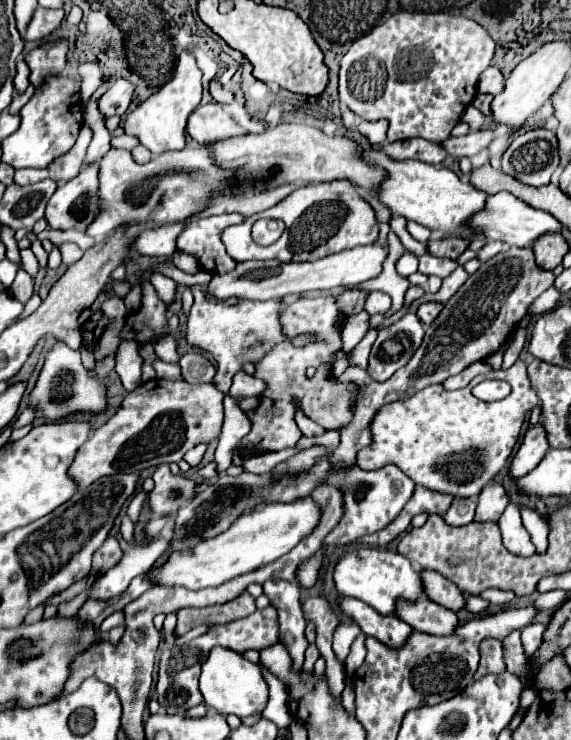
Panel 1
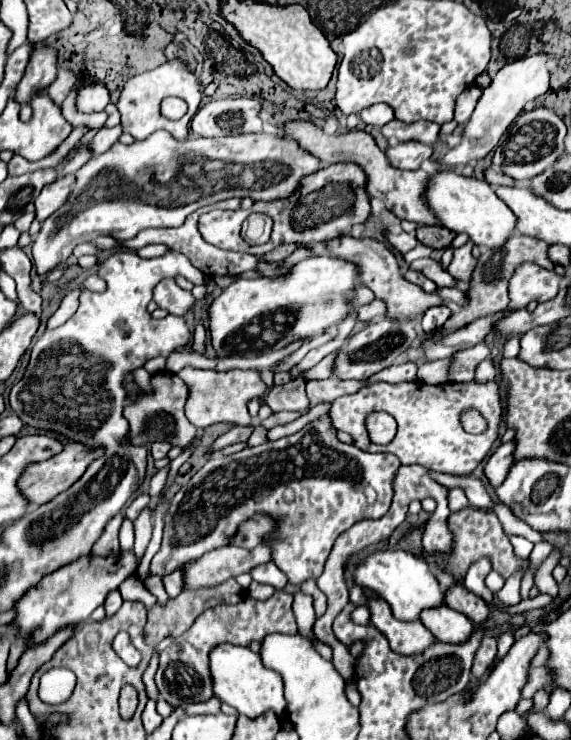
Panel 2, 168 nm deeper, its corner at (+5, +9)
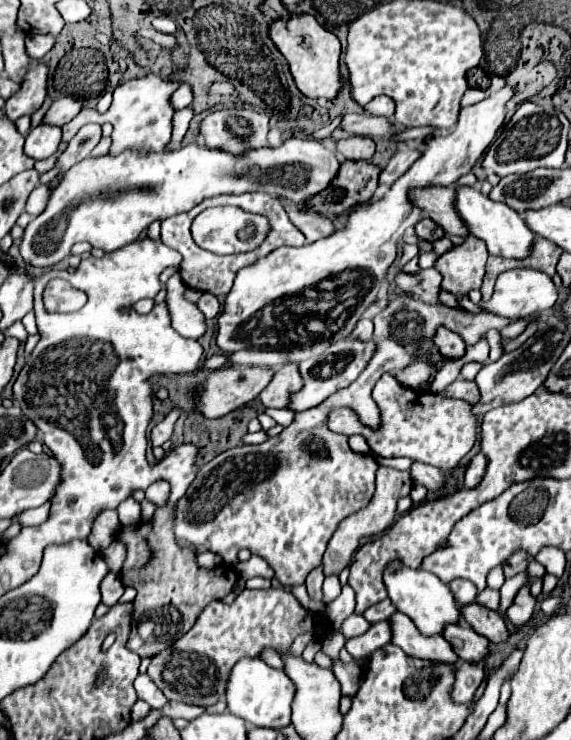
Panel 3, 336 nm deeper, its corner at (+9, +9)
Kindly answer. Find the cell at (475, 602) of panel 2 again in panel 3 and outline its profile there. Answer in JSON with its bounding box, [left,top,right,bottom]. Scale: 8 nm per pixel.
[460,602,508,642]

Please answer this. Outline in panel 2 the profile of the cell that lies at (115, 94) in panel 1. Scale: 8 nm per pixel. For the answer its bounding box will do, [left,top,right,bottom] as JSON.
[76,82,110,112]

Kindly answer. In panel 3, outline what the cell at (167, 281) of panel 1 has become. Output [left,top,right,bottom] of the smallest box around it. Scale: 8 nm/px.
[166,272,206,340]

